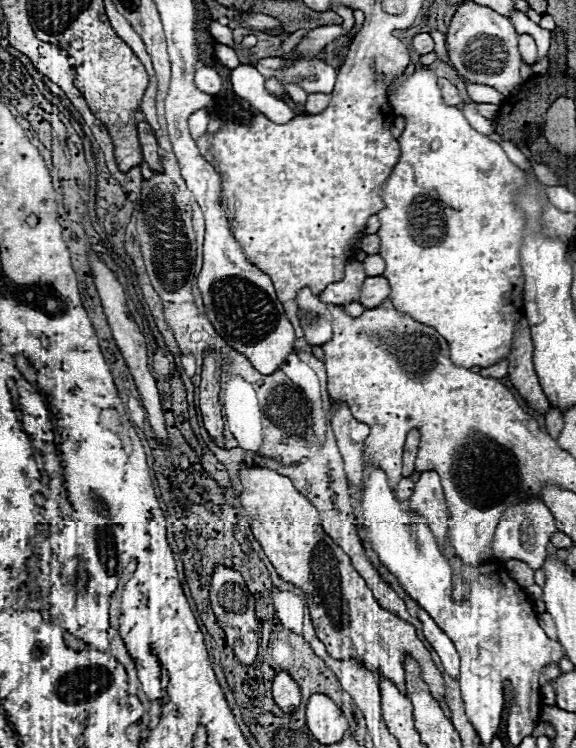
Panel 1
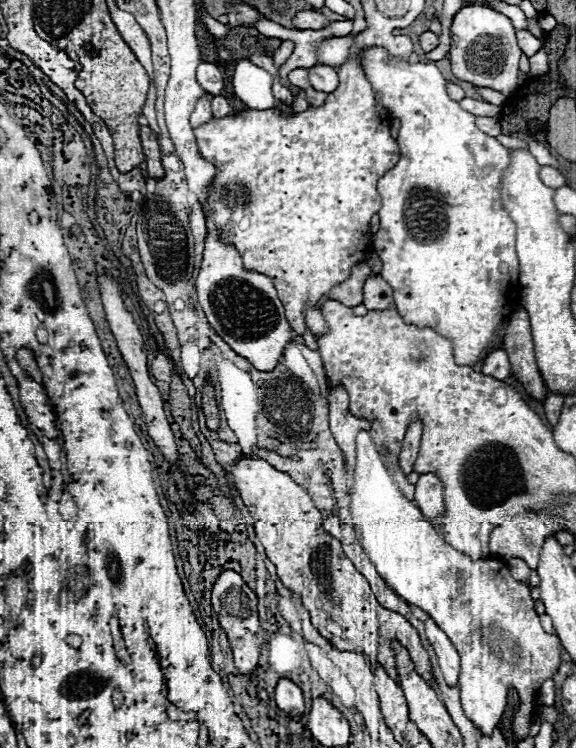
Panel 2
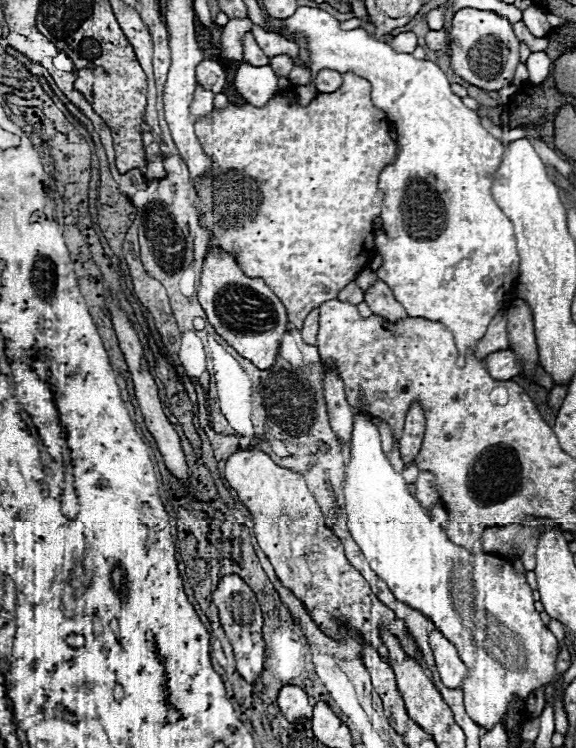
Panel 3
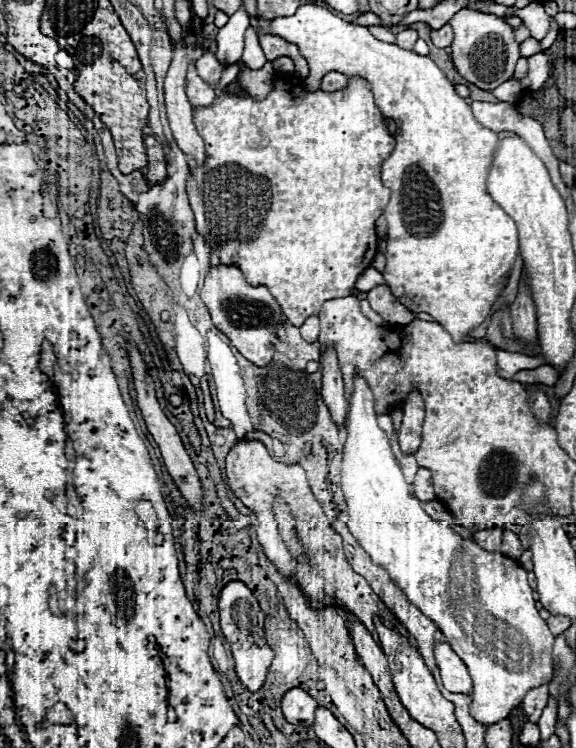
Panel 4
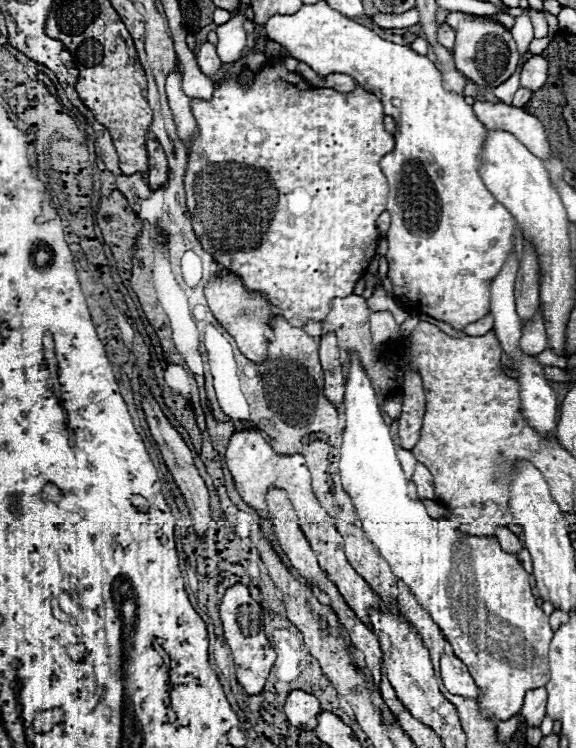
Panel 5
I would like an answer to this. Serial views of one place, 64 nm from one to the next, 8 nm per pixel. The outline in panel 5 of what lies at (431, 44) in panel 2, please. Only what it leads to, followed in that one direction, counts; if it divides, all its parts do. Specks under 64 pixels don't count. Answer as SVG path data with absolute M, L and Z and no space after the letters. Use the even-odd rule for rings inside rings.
M442 24L438 28L438 44L442 44L448 50L452 50L452 46L454 46L454 30L448 24Z

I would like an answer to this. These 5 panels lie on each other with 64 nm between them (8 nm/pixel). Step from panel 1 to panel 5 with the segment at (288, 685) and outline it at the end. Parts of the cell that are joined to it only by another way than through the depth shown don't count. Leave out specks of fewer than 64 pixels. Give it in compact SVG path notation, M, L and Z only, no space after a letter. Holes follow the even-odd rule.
M292 690L286 698L284 712L286 712L290 724L312 730L312 728L316 728L316 716L320 712L320 704L318 704L316 696L308 694L304 690Z

